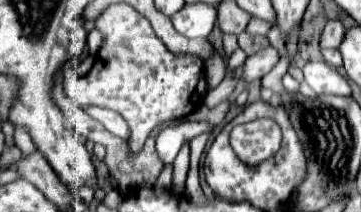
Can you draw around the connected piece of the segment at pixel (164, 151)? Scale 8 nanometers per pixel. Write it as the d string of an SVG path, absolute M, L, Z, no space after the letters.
M193 121L193 125L175 125L175 127L167 127L159 133L157 137L157 153L161 157L163 163L173 163L179 149L191 141L193 137L197 137L199 133L206 132L209 124L204 121Z

